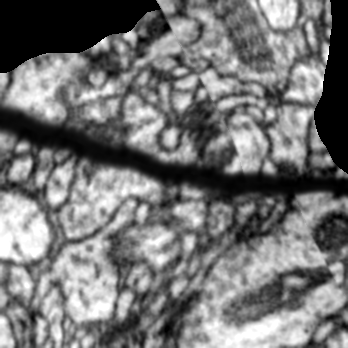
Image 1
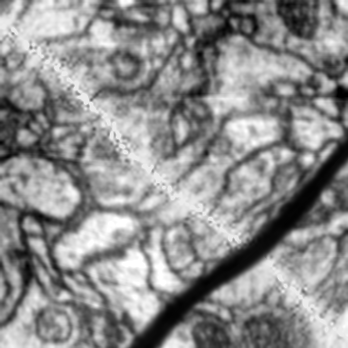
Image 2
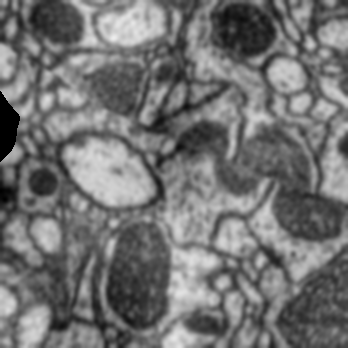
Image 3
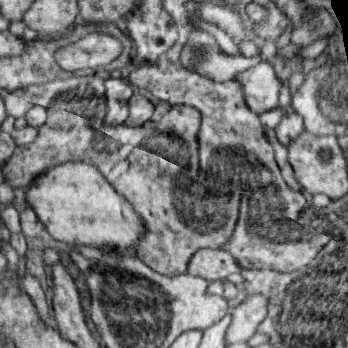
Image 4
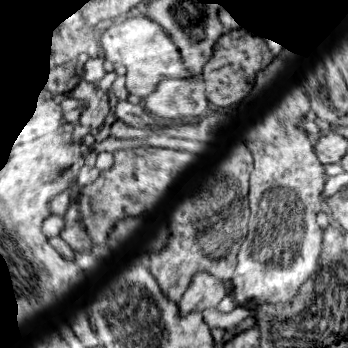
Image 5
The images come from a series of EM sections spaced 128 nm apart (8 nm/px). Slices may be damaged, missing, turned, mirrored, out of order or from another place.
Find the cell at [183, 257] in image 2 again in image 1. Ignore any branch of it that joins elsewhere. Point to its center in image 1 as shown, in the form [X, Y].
[140, 278]

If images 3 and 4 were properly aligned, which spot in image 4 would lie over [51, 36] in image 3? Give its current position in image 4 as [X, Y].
[8, 82]

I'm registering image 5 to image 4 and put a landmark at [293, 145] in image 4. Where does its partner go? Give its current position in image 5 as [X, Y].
[340, 189]

